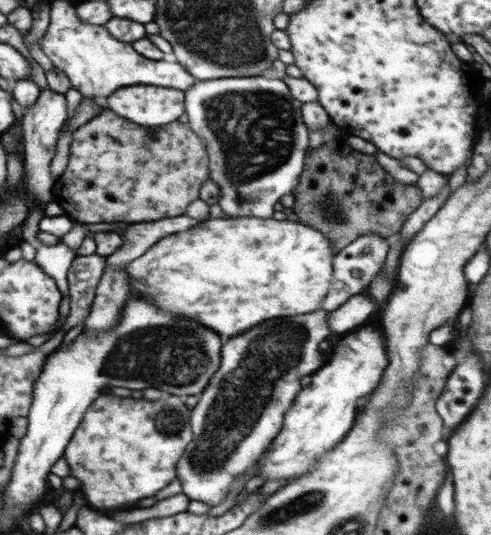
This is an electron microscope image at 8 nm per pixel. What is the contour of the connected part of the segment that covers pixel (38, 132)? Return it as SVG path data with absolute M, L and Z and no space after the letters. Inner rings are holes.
M46 91L40 96L38 103L24 110L24 133L26 133L26 147L28 152L24 158L24 166L26 167L25 188L27 193L34 198L40 200L42 204L50 204L57 202L56 177L52 173L52 164L54 158L59 154L60 130L64 128L68 117L70 106L68 106L68 96L62 93Z

